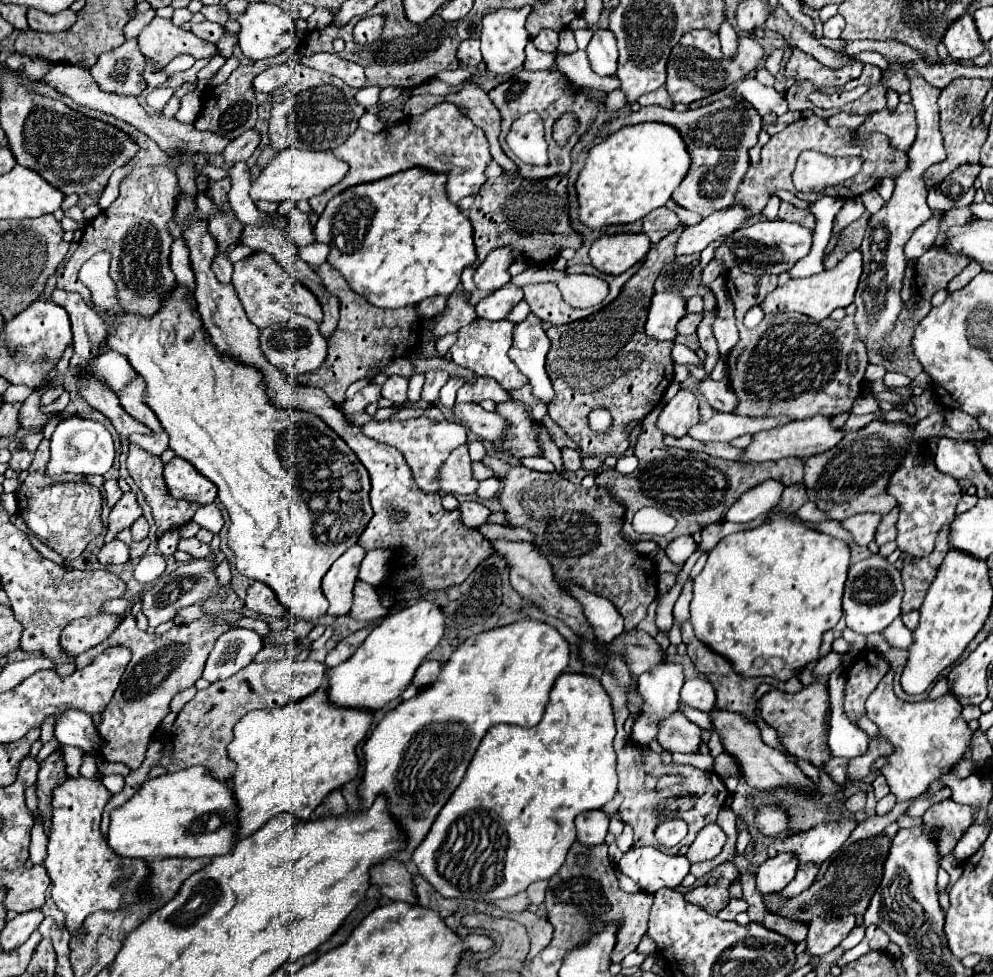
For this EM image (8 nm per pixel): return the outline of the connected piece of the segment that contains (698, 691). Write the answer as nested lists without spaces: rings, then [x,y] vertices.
[[[705,677],[687,679],[681,689],[681,701],[689,707],[695,707],[699,711],[709,713],[709,709],[715,707],[715,689]]]

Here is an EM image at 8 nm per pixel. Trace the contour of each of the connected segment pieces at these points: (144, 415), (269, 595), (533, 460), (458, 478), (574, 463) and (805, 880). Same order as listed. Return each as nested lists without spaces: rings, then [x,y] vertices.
[[[133,377],[121,391],[117,391],[117,397],[119,397],[121,407],[131,417],[135,417],[139,423],[147,425],[149,429],[157,431],[157,429],[161,429],[161,423],[157,421],[155,413],[143,403],[143,389],[145,389],[145,385],[141,385],[141,377]]]
[[[255,581],[247,589],[245,607],[249,607],[251,611],[255,611],[263,617],[285,617],[289,613],[289,611],[285,611],[281,601],[277,601],[277,595],[267,585],[261,585],[259,581]]]
[[[526,457],[519,461],[521,465],[535,469],[535,471],[548,473],[555,471],[554,465],[544,457]]]
[[[461,445],[449,455],[441,469],[441,491],[451,495],[473,495],[477,487],[479,481],[473,477],[467,445]]]
[[[563,449],[561,457],[563,457],[567,471],[575,471],[577,467],[581,467],[581,455],[575,449]]]
[[[813,863],[805,865],[803,869],[797,871],[795,881],[791,881],[781,893],[785,893],[785,897],[795,897],[797,893],[801,893],[801,891],[805,891],[809,885],[813,885],[817,873],[819,873],[819,865],[813,865]]]

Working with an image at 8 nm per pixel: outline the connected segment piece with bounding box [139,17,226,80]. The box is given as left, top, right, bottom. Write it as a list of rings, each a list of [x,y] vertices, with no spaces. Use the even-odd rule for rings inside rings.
[[[155,17],[155,19],[153,19],[153,21],[151,21],[143,31],[141,31],[141,35],[139,35],[139,49],[141,49],[141,53],[145,57],[154,61],[153,71],[163,69],[178,55],[189,54],[196,60],[211,59],[206,66],[206,70],[204,69],[198,72],[198,80],[214,76],[218,69],[226,62],[226,59],[217,53],[217,49],[215,49],[215,45],[213,45],[213,43],[201,41],[201,39],[199,39],[199,37],[195,37],[191,31],[183,31],[181,27],[173,25],[173,23],[171,23],[171,19],[163,19],[163,17]]]

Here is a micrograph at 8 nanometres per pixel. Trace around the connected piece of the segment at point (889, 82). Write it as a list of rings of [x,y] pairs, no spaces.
[[[889,65],[889,69],[883,73],[881,83],[885,89],[897,91],[899,95],[903,95],[905,91],[909,91],[909,83],[907,77],[901,73],[901,69],[897,69],[897,65]]]

